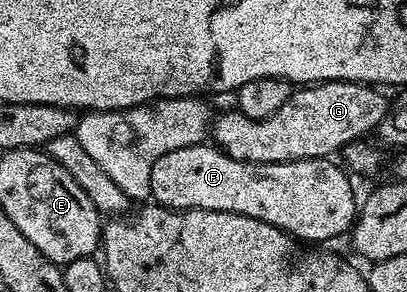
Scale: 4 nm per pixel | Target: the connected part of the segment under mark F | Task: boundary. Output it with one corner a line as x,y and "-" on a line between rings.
195,144
157,159
153,164
150,196
166,209
240,213
275,225
300,242
331,241
346,229
348,232
357,216
357,197
355,201
352,178
333,162
314,157
257,165
253,161
233,159
214,144

